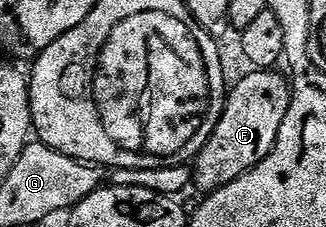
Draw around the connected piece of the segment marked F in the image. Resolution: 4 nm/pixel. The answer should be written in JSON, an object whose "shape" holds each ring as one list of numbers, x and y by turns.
{"shape":[[252,70,236,85,231,85,224,102,224,112,214,134,197,154,192,179,200,194,217,192,222,186,230,186,242,174,261,164,272,152,278,138,278,130,286,123,293,89,279,76,276,70]]}

